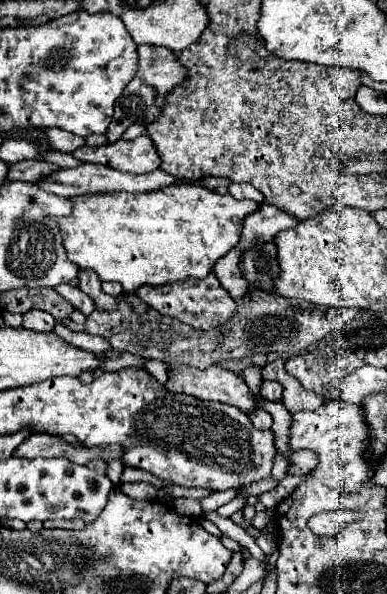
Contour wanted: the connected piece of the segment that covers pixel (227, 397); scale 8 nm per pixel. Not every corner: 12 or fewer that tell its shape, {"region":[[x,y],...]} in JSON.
{"region":[[174,365],[166,389],[234,405],[260,407],[244,379],[220,365]]}

